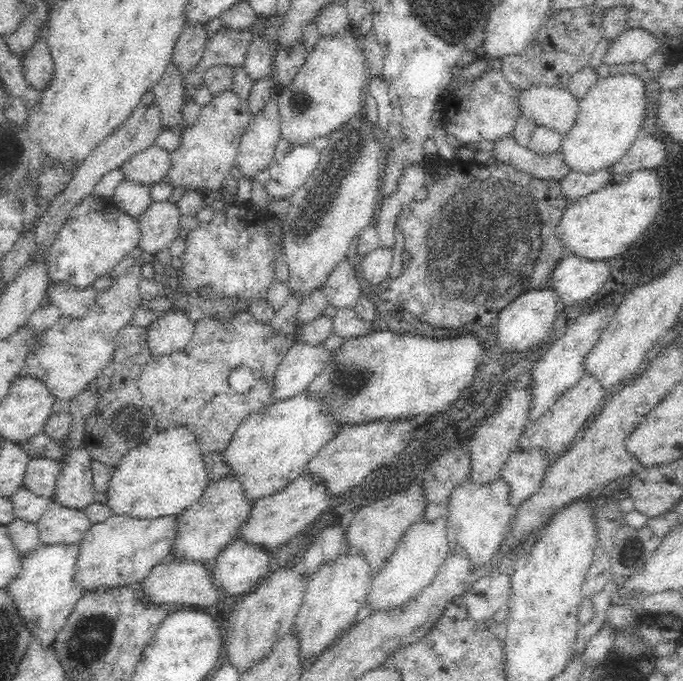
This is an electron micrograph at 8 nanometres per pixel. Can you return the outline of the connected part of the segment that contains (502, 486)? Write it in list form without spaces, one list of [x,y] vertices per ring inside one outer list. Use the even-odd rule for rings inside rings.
[[[468,476],[455,486],[447,512],[450,549],[453,549],[454,542],[458,543],[470,553],[476,563],[486,562],[499,547],[503,530],[515,514],[515,506],[509,500],[511,490],[512,485],[502,476],[484,482]]]

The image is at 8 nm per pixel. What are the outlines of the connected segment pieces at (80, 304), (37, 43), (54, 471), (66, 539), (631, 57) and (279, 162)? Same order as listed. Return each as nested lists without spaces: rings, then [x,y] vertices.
[[[49,282],[44,290],[44,296],[50,302],[49,306],[55,306],[61,312],[62,317],[69,317],[74,320],[85,318],[96,294],[91,286],[84,290],[76,290],[62,282],[60,284]]]
[[[44,36],[36,39],[23,54],[19,60],[19,72],[28,90],[39,91],[47,83],[51,73],[51,58]]]
[[[29,458],[26,461],[26,470],[23,471],[20,487],[32,494],[50,499],[61,473],[61,468],[56,459]]]
[[[50,501],[35,525],[43,546],[73,546],[79,544],[91,524],[84,511],[62,508]]]
[[[626,29],[606,47],[601,64],[614,66],[629,62],[643,62],[653,54],[655,40],[642,29]]]
[[[282,138],[274,150],[274,158],[268,166],[270,178],[266,191],[270,200],[290,199],[316,166],[319,150],[311,143],[297,145]]]

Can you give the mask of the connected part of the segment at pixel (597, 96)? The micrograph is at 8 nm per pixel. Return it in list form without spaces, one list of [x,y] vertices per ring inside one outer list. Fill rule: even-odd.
[[[633,74],[610,75],[598,78],[582,100],[569,129],[561,134],[557,153],[562,164],[576,174],[592,174],[607,169],[624,156],[630,143],[639,136],[646,110],[646,94],[642,79]]]

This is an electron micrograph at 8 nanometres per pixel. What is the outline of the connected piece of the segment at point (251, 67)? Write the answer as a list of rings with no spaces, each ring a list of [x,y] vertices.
[[[278,26],[270,28],[270,34],[264,38],[253,37],[252,44],[248,48],[248,52],[242,61],[242,66],[246,70],[246,78],[250,82],[258,82],[265,78],[269,71],[269,42],[277,38],[275,30]]]

